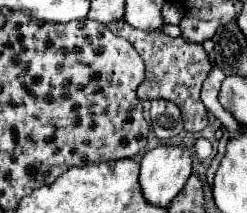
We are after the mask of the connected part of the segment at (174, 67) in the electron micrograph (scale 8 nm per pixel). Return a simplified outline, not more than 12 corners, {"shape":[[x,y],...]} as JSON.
{"shape":[[112,22],[146,64],[138,98],[170,100],[186,130],[208,116],[200,100],[212,64],[202,44]]}

